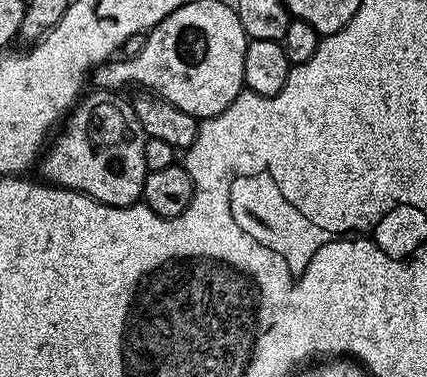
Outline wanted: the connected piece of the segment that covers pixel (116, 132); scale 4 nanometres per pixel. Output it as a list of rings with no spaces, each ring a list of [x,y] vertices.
[[[102,89],[92,92],[84,94],[71,108],[70,115],[50,140],[41,159],[42,178],[54,186],[79,191],[114,207],[132,207],[142,200],[148,172],[141,121],[137,121],[137,113],[133,113],[122,94]]]

